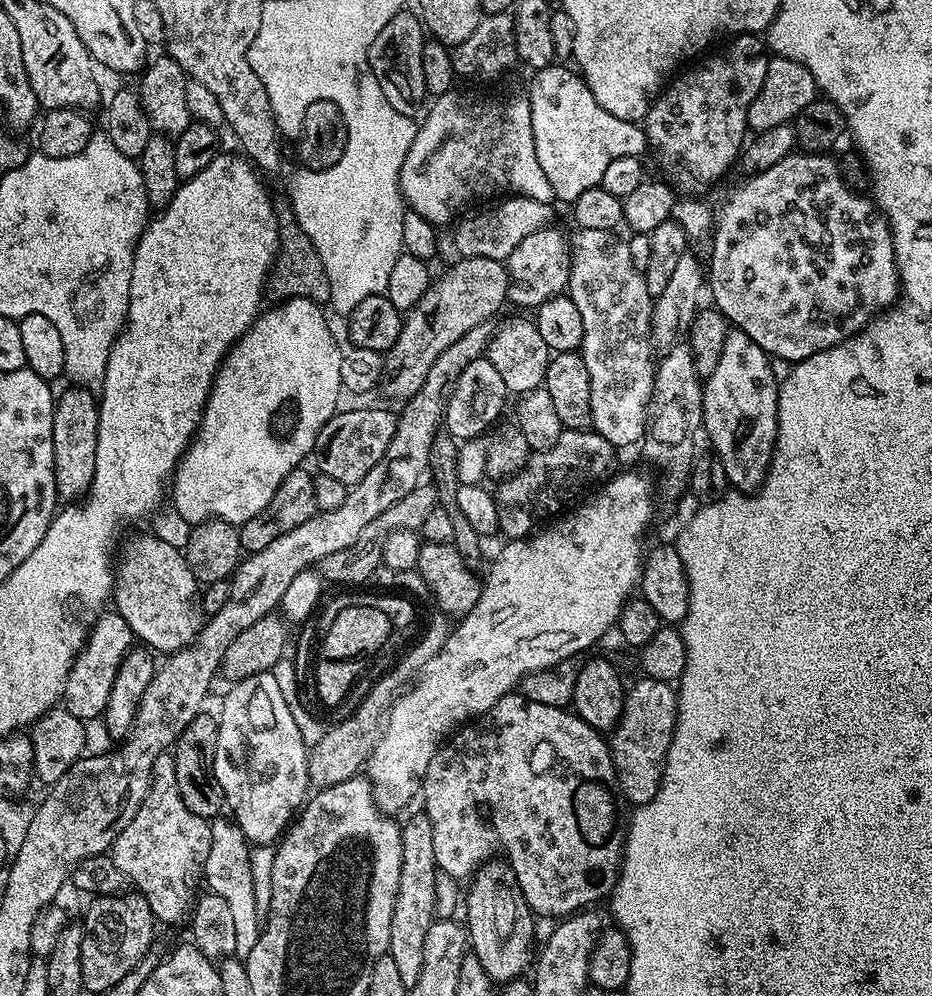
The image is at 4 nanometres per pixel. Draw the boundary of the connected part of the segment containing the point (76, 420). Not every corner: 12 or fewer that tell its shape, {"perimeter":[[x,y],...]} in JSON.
{"perimeter":[[88,386],[55,397],[54,478],[61,501],[88,495],[100,401]]}

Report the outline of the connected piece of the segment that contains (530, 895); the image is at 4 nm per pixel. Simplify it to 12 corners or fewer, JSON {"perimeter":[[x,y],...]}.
{"perimeter":[[503,696],[436,749],[422,811],[464,882],[605,899],[628,837],[603,735]]}

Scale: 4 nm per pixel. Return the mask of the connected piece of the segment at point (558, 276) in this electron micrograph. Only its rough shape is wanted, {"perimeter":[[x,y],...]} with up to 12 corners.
{"perimeter":[[539,228],[508,255],[508,301],[534,310],[568,287],[571,243]]}

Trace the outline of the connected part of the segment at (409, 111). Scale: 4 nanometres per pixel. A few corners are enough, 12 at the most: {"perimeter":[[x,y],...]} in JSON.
{"perimeter":[[400,12],[374,38],[368,65],[386,102],[415,117],[426,29]]}

